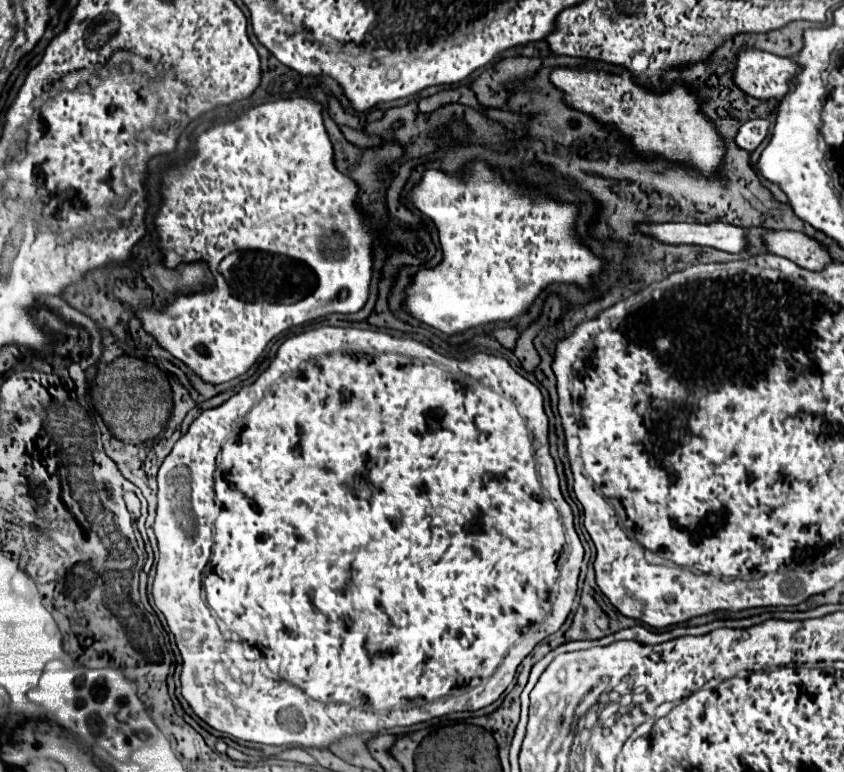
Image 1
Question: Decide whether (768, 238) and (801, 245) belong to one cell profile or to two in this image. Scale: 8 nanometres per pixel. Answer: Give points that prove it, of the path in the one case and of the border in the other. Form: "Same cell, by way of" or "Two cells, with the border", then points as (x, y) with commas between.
Same cell, by way of (785, 241)

